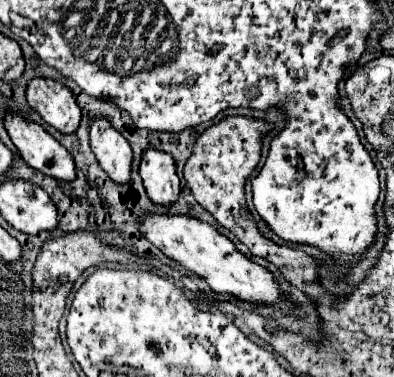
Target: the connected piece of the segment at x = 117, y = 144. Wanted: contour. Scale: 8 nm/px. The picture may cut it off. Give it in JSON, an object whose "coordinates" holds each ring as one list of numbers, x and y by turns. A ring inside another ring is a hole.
{"coordinates":[[96,118,90,126,90,148,102,170,116,182,128,184,132,176,132,148,128,140,110,126,106,118]]}

